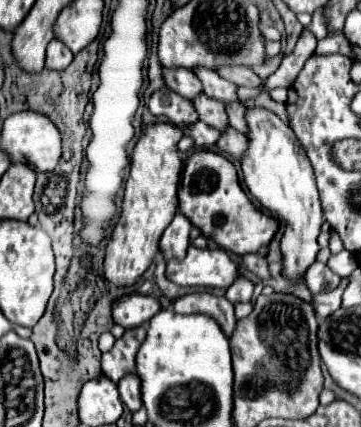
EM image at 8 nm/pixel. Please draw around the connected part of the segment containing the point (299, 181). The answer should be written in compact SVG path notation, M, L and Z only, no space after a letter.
M245 107L245 123L249 143L241 159L245 185L265 209L275 211L281 219L285 219L285 233L281 239L283 273L285 277L297 281L319 253L317 235L321 231L321 223L325 221L319 205L315 175L305 149L293 129L279 119L279 115L265 107Z

